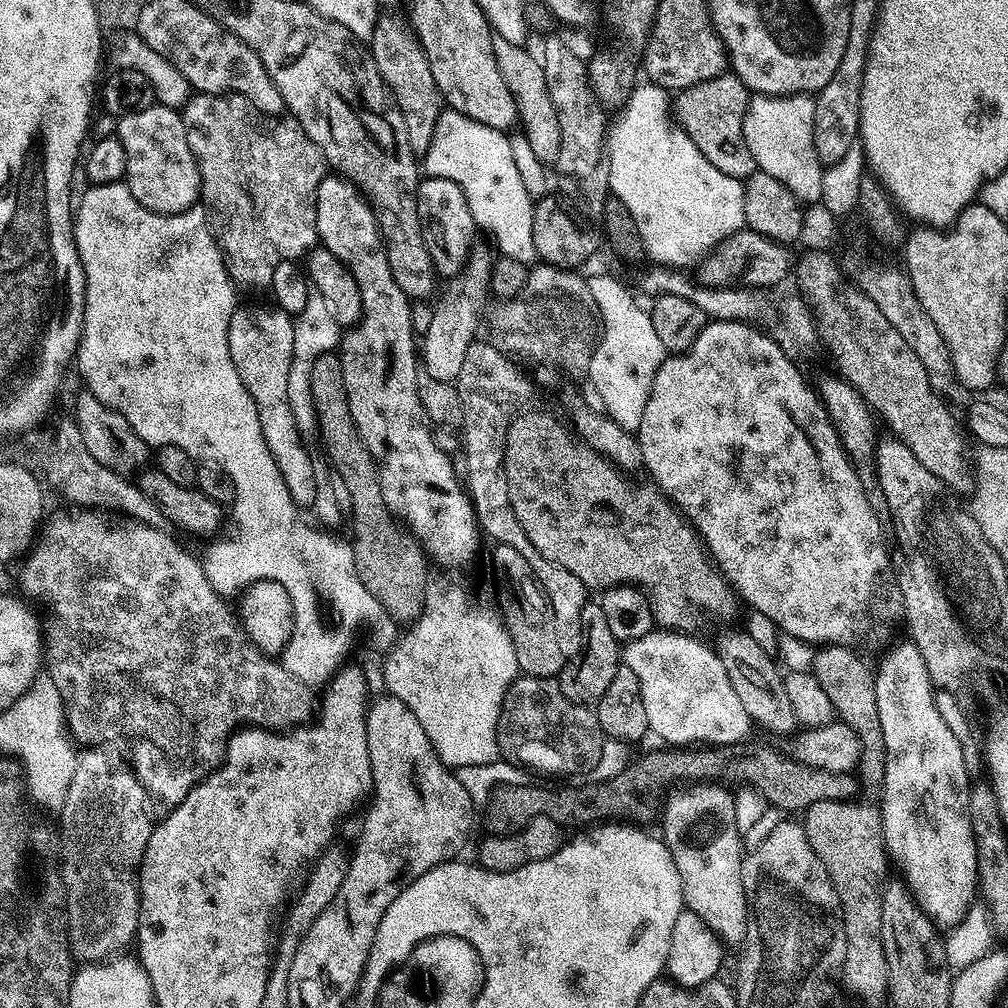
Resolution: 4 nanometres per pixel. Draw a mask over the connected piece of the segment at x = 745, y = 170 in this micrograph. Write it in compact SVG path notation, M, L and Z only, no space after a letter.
M715 76L689 88L679 89L670 104L675 123L698 146L698 150L722 174L743 181L757 171L756 162L747 148L743 134L743 116L747 112L750 93L741 80Z

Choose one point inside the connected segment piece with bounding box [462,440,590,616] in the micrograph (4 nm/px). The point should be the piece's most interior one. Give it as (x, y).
(485, 482)

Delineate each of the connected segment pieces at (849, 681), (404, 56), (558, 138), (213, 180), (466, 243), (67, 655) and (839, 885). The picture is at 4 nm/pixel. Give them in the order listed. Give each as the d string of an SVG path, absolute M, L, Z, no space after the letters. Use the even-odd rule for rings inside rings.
M837 644L821 647L815 653L811 663L811 671L816 673L818 682L822 682L822 690L830 697L835 715L838 720L855 730L860 740L860 757L858 763L858 779L861 785L876 784L883 785L884 782L884 735L880 729L878 718L878 702L875 701L875 679L873 669L868 669L868 664L863 660L859 651L843 648Z
M404 24L398 28L373 28L370 51L376 57L378 74L384 79L385 89L394 104L396 102L404 111L402 127L406 138L410 138L410 150L418 158L423 158L432 144L434 126L442 111L440 91L436 88L434 74L430 74L430 62L421 54L415 35Z
M493 35L494 58L498 62L498 74L512 91L516 103L516 115L519 123L524 123L522 135L530 142L530 150L538 157L538 162L546 166L555 165L558 158L558 145L562 143L562 134L558 131L558 114L554 114L554 102L550 102L550 94L546 90L546 74L544 65L527 52L524 44L506 42L506 38Z
M235 94L193 95L184 105L182 115L186 142L190 142L190 150L200 171L200 200L212 196L212 192L216 192L224 180L236 180L236 184L244 184L248 192L256 192L256 204L260 204L264 224L272 220L272 240L284 240L284 248L302 248L307 253L318 240L316 195L326 175L326 166L312 164L314 158L308 148L310 139L300 123L291 118L267 116L258 110L258 106L254 106L254 102Z
M428 176L421 179L416 190L418 218L426 242L426 250L432 259L432 267L440 278L451 278L464 267L468 253L474 244L472 235L478 232L478 225L470 214L470 206L462 190L452 180Z
M164 540L164 560L156 560L152 552L144 556L144 548L140 548L140 552L132 552L132 556L128 556L128 552L120 556L120 552L117 552L112 555L112 564L108 564L108 568L116 572L112 580L104 580L104 576L100 576L97 580L84 580L84 576L48 576L48 544L40 544L40 548L37 548L31 563L28 564L26 573L18 576L18 582L24 587L23 595L33 596L38 603L48 607L48 624L46 620L46 627L42 632L42 656L46 661L47 675L52 677L54 686L58 686L58 694L64 700L64 718L71 739L77 745L84 744L80 746L94 746L97 745L94 743L97 742L98 736L116 736L121 728L128 735L128 748L132 751L130 764L136 777L143 784L149 797L155 800L157 798L158 801L168 804L167 806L179 805L197 784L222 766L227 757L231 738L242 725L255 724L259 728L267 728L268 731L283 731L288 727L300 726L311 721L312 711L315 708L317 711L318 708L318 696L312 693L315 691L309 685L303 684L300 679L288 674L279 659L266 654L249 640L237 613L233 609L231 612L227 604L221 602L221 593L213 590L205 582L201 561L197 557L195 560L189 552L189 549L184 546L180 551L172 552L172 548L168 548L168 540ZM120 560L128 560L128 564L120 568ZM184 580L193 580L194 583L201 584L201 588L196 588L193 592L184 592ZM206 604L218 604L218 610L206 610ZM116 722L119 722L120 728L114 724Z
M822 800L810 805L802 816L804 833L818 858L826 866L826 874L830 876L830 882L836 891L836 898L840 902L840 909L844 915L844 930L846 938L846 950L844 965L842 967L843 987L849 988L860 1000L868 1004L876 1004L880 999L885 999L888 987L888 958L884 952L882 938L882 902L881 891L884 876L884 864L886 865L886 853L884 851L884 831L880 829L880 814L875 803L856 804L849 800Z

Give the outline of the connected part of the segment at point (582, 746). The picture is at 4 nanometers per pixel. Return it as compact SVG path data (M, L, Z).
M523 674L517 675L516 680L509 686L508 693L504 696L502 702L502 710L500 711L500 721L498 722L498 730L496 731L496 741L500 747L500 756L505 761L512 765L519 765L525 770L531 770L533 773L536 772L553 772L556 776L576 776L579 772L584 772L595 769L596 764L601 758L603 744L605 742L605 734L602 730L602 726L598 722L595 711L589 705L586 704L575 704L570 702L570 698L566 698L566 694L562 694L560 689L559 679L551 676L525 676Z

